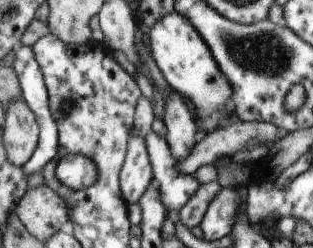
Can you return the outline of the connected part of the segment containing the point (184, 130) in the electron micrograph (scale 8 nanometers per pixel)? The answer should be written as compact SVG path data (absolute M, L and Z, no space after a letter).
M171 91L164 100L166 110L162 121L167 127L165 139L176 161L185 160L200 138L195 116L191 114L178 92Z

